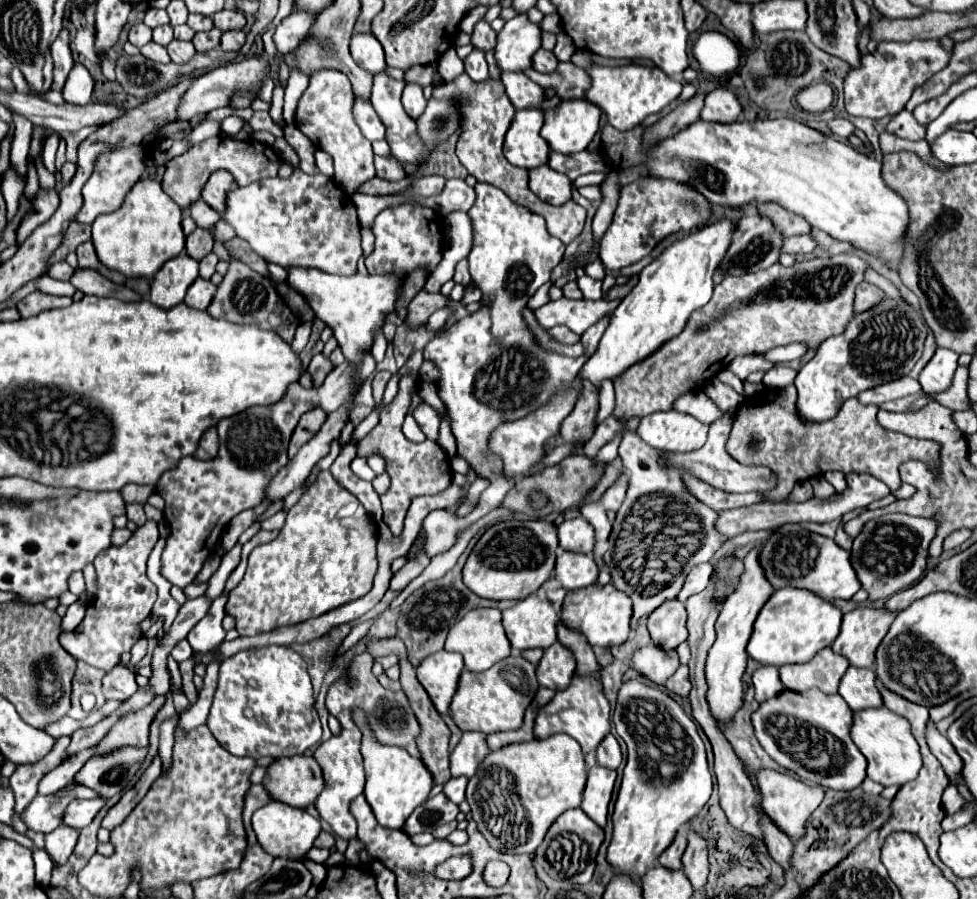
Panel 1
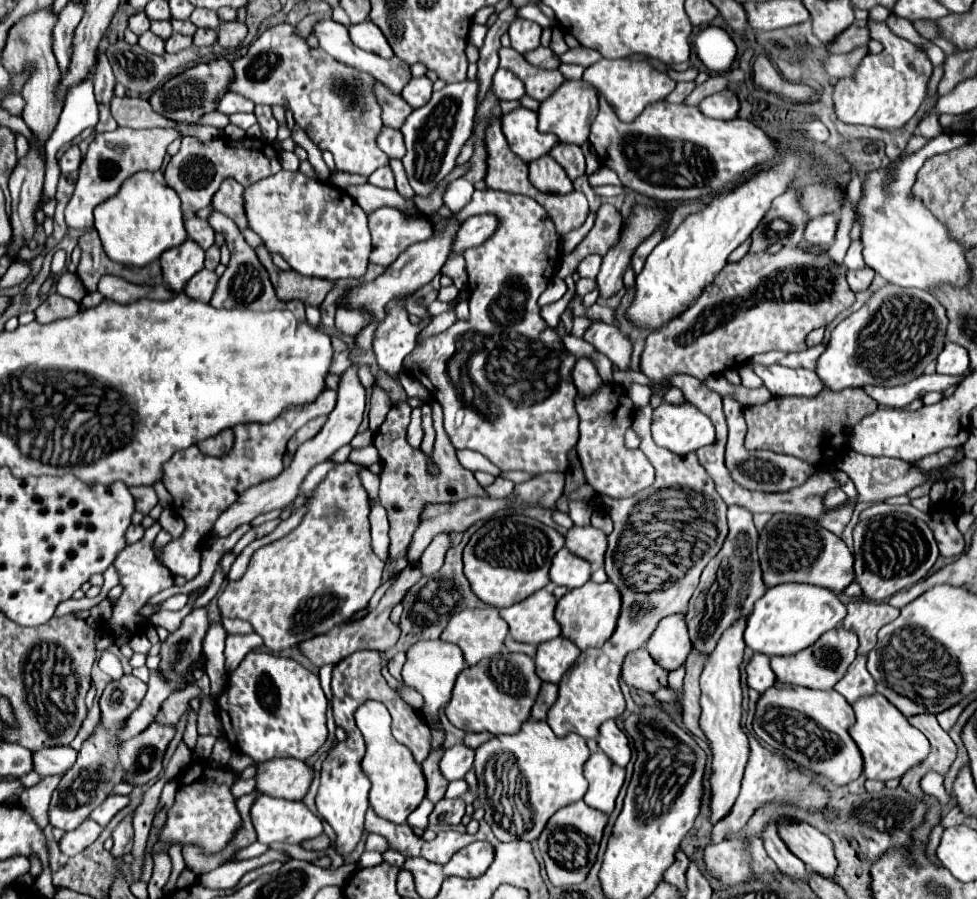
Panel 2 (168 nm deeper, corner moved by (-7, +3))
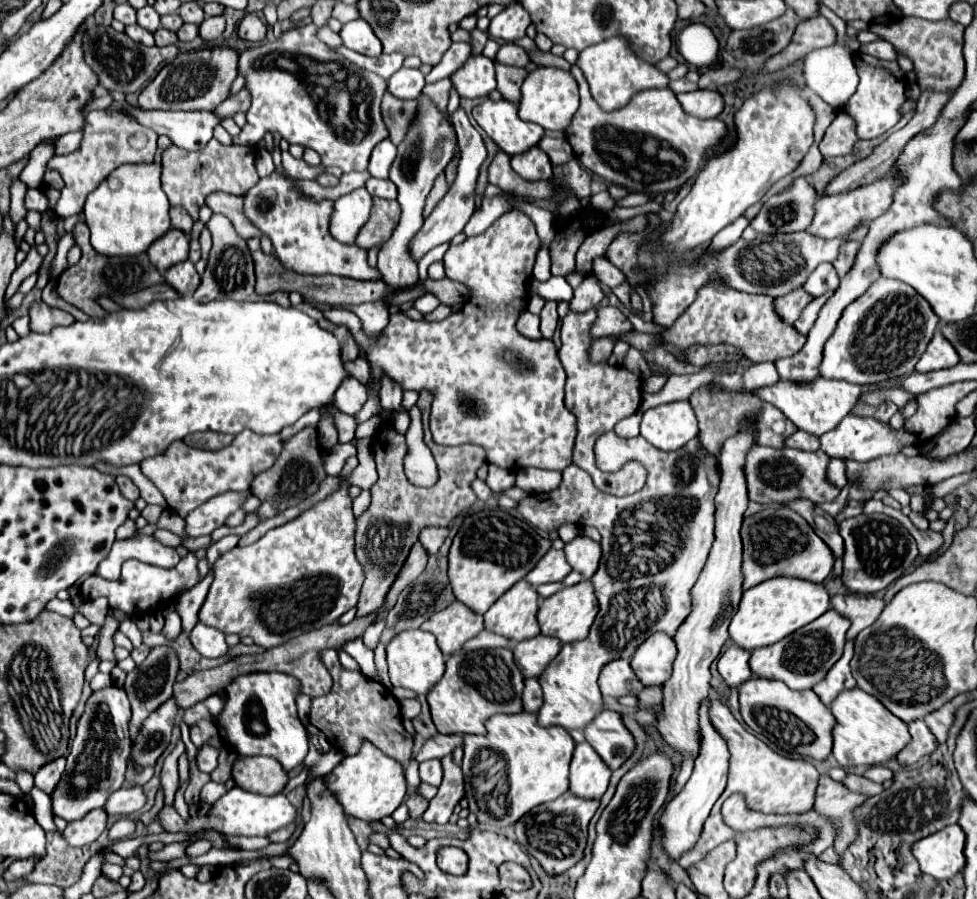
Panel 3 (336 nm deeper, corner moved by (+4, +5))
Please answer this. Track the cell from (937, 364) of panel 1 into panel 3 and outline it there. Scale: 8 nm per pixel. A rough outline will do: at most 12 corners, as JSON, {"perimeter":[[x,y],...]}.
{"perimeter":[[934,332],[918,372],[952,368],[960,362],[956,348]]}

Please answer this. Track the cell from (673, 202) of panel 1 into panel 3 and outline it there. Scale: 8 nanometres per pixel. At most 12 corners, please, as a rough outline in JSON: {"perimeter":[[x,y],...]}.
{"perimeter":[[586,278],[568,310],[582,314],[604,298],[600,282]]}

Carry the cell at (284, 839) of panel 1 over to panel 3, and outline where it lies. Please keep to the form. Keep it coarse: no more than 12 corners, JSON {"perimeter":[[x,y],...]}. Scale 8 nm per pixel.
{"perimeter":[[228,790],[206,816],[160,812],[166,832],[268,836],[292,824],[284,794]]}

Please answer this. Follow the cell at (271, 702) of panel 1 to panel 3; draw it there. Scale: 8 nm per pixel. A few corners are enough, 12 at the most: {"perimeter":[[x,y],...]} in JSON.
{"perimeter":[[238,676],[216,718],[238,754],[304,762],[298,680]]}

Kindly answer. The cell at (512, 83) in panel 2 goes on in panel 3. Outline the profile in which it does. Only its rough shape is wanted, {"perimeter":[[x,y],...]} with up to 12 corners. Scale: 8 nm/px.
{"perimeter":[[470,56],[452,76],[462,98],[496,88],[494,62]]}

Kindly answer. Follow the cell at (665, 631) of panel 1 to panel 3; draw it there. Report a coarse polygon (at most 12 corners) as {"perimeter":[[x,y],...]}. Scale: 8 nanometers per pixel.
{"perimeter":[[656,632],[638,646],[630,668],[644,686],[662,686],[676,642]]}

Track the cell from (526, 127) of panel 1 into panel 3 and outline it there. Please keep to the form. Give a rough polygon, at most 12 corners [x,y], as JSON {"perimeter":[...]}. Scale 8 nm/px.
{"perimeter":[[486,98],[478,126],[510,156],[536,146],[544,130],[518,104]]}

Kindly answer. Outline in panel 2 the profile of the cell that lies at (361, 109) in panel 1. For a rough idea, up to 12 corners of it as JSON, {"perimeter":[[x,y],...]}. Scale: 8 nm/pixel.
{"perimeter":[[383,126],[377,144],[389,158],[403,158],[405,142],[397,128]]}

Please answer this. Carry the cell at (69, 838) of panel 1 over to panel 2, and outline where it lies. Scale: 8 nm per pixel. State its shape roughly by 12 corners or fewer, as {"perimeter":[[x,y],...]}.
{"perimeter":[[93,820],[65,832],[59,848],[65,856],[85,850],[101,834]]}

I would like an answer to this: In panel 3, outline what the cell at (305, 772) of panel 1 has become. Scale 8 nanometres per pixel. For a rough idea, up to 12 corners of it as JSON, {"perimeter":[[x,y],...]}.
{"perimeter":[[236,756],[232,778],[262,796],[282,792],[288,774],[264,756]]}

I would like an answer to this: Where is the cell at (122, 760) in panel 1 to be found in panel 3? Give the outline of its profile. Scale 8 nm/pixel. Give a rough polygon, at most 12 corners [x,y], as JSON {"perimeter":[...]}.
{"perimeter":[[166,700],[144,720],[130,760],[156,764],[170,744],[178,704]]}

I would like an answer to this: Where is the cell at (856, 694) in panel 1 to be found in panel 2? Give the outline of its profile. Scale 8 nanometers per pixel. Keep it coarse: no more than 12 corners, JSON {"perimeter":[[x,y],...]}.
{"perimeter":[[857,656],[835,684],[849,704],[877,692],[865,664]]}

